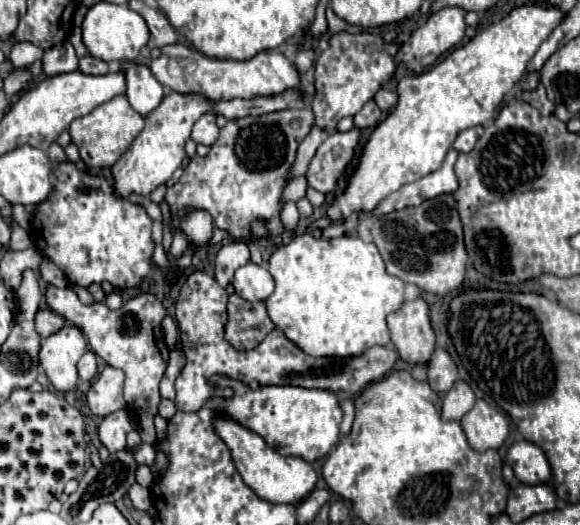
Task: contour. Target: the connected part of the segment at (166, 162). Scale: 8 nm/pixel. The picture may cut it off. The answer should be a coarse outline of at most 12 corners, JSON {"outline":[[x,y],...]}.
{"outline":[[298,90],[254,100],[168,92],[112,166],[116,194],[150,194],[184,160],[202,114],[262,116]]}

